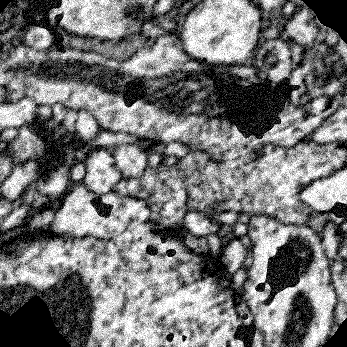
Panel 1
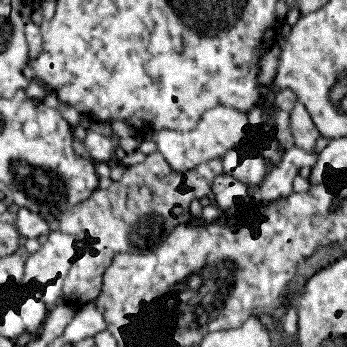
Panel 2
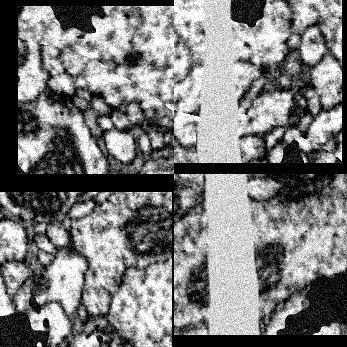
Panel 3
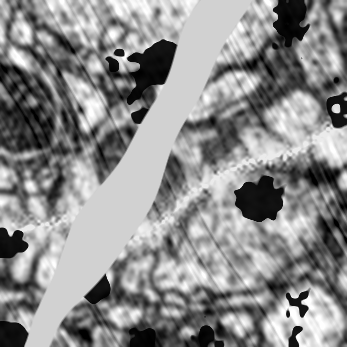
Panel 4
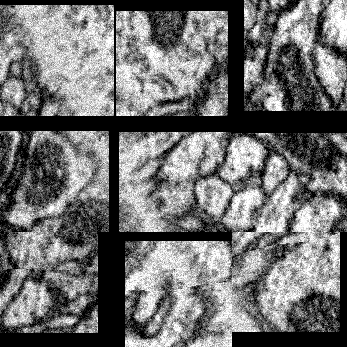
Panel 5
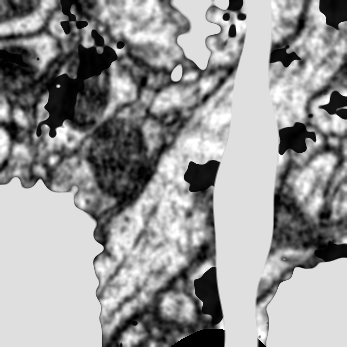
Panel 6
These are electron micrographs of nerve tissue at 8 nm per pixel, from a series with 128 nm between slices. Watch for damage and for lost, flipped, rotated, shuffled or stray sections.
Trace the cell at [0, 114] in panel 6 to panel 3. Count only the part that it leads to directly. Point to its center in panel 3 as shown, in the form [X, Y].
[6, 240]

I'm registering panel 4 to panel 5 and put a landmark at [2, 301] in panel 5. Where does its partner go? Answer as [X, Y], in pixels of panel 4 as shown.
[34, 260]

